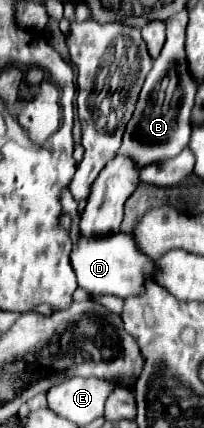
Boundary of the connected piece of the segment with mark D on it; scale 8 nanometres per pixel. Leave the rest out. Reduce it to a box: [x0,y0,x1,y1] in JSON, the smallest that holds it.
[71,232,157,298]

